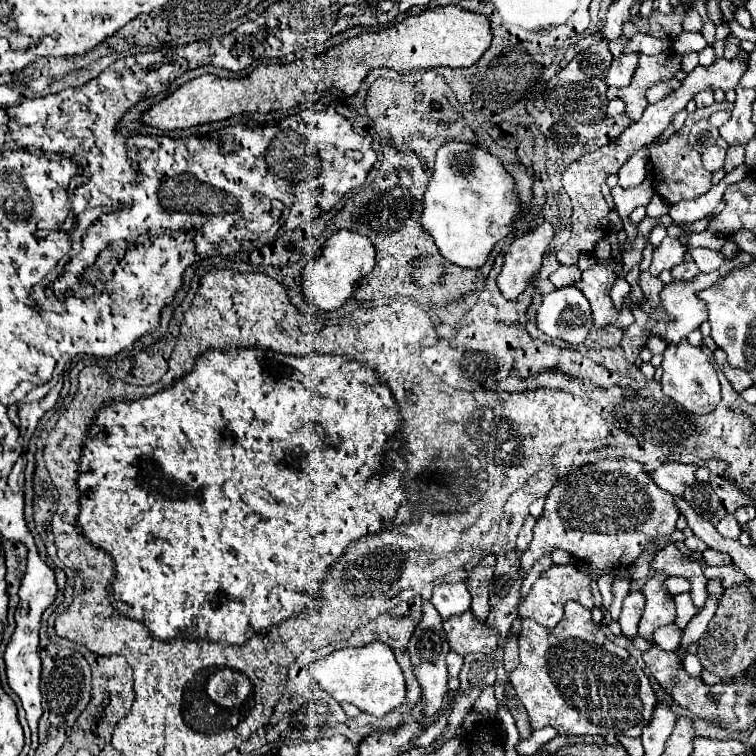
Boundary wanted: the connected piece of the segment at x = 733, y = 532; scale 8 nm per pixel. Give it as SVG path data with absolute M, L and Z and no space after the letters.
M726 515L726 517L722 517L722 519L718 521L716 529L718 529L720 535L724 535L724 537L732 537L732 539L738 539L740 533L742 533L742 527L738 525L738 521L736 521L734 515Z

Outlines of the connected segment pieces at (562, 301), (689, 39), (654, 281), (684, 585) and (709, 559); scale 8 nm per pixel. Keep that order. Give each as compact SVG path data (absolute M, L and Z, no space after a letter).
M562 287L552 291L550 295L544 297L538 313L536 313L536 325L542 333L546 333L552 339L562 339L568 345L580 345L588 331L592 329L592 311L588 299L576 289L576 287Z
M684 31L684 33L682 33L680 37L676 37L674 43L672 43L672 49L674 49L676 53L680 53L680 55L690 53L690 51L700 53L704 47L706 47L706 41L704 41L702 33L686 33L686 31Z
M642 273L638 285L644 291L644 297L648 299L648 305L650 307L658 307L660 305L660 291L664 287L662 281L658 277L652 277L650 273Z
M668 577L664 581L664 587L668 587L668 591L672 595L678 595L678 593L690 593L690 581L684 579L684 577Z
M706 549L706 551L704 551L704 561L706 561L708 565L728 565L728 563L732 563L730 555L724 555L724 553L714 551L714 549Z

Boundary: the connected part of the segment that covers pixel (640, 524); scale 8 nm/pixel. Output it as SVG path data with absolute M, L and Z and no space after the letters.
M604 459L574 469L562 477L548 493L544 513L536 521L534 539L520 555L522 571L528 573L540 555L554 547L608 571L630 567L646 551L652 539L660 541L660 551L670 545L670 533L676 529L674 497L652 481L652 477L634 459Z

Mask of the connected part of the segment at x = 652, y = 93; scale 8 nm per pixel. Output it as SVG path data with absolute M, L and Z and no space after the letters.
M664 81L664 83L658 83L658 85L650 87L650 89L648 89L648 93L646 93L646 97L648 97L648 101L650 101L650 103L656 103L656 101L660 101L660 99L668 97L670 93L672 93L672 87Z

